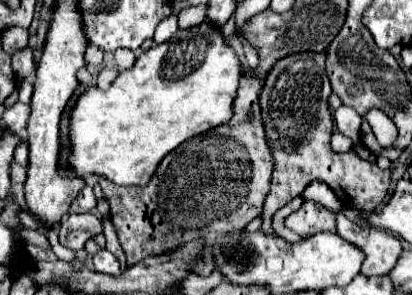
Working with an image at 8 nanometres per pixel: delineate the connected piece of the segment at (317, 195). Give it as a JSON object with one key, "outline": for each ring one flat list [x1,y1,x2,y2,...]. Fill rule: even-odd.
{"outline":[[312,182,304,194,302,194,304,200,312,200,312,202,318,202,322,204,324,208,332,210,332,212,340,212,342,210,342,202,338,202,334,190,330,190,330,186,326,186,324,182]]}

